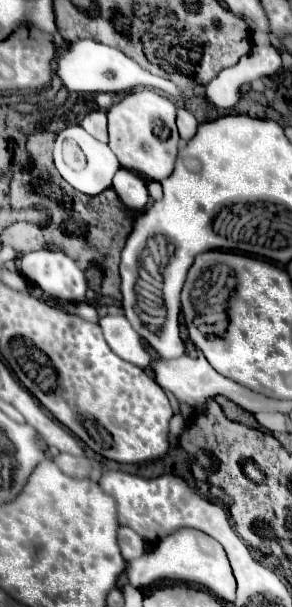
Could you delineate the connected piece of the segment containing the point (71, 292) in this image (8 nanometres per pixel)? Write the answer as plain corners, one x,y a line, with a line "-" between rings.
39,249
25,253
21,259
21,275
51,299
63,299
71,303
85,301
85,273
61,251

